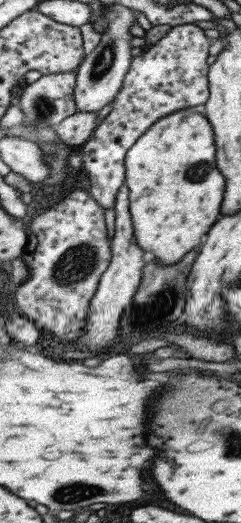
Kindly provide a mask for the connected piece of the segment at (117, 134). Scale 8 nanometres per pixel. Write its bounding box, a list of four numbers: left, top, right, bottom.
[76,24,212,209]

